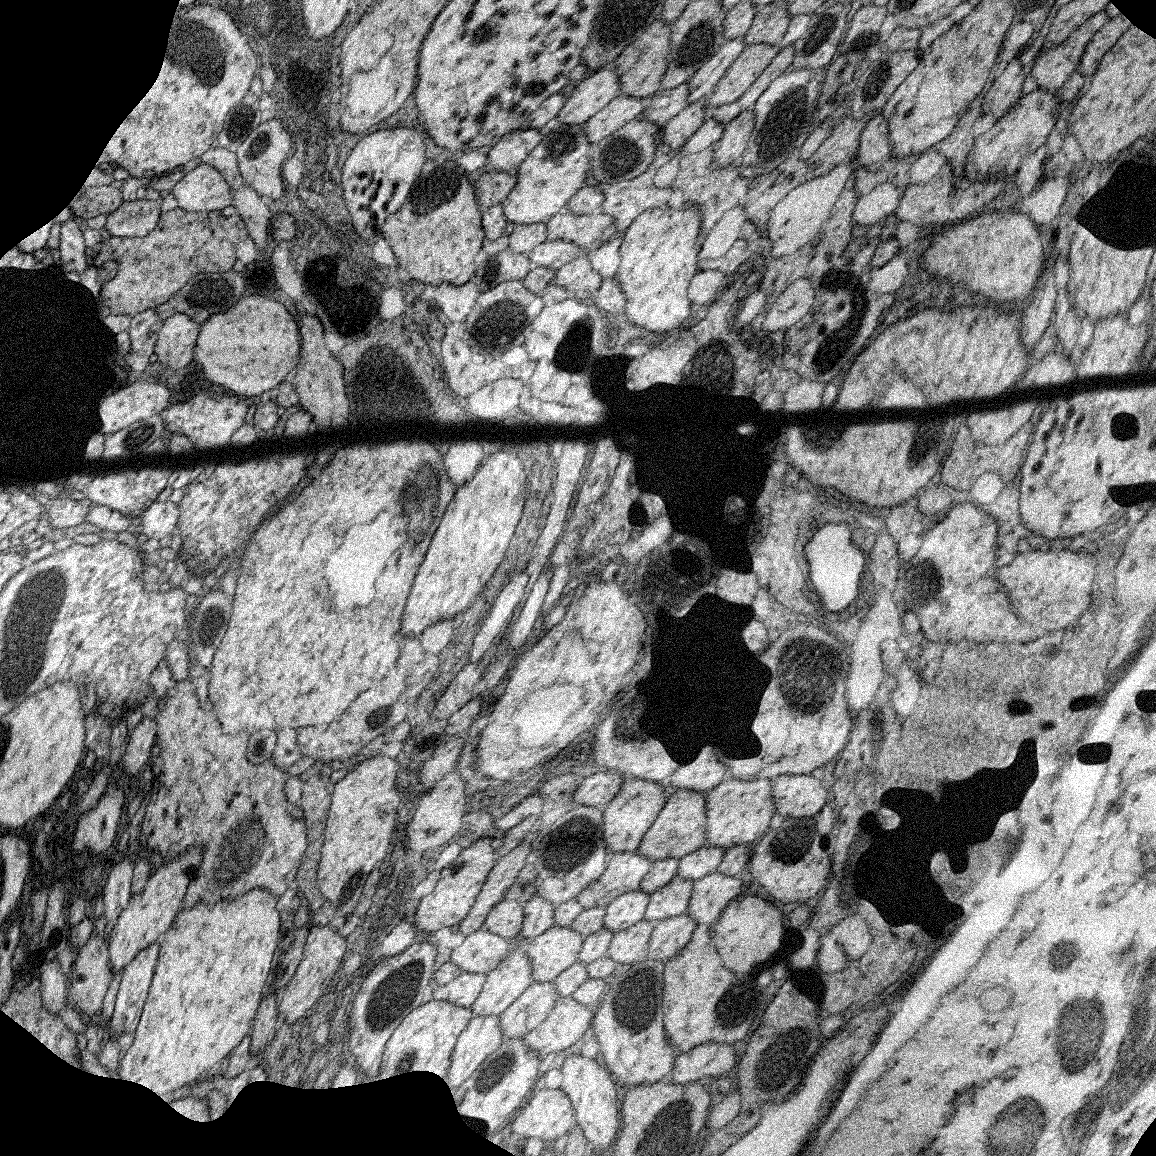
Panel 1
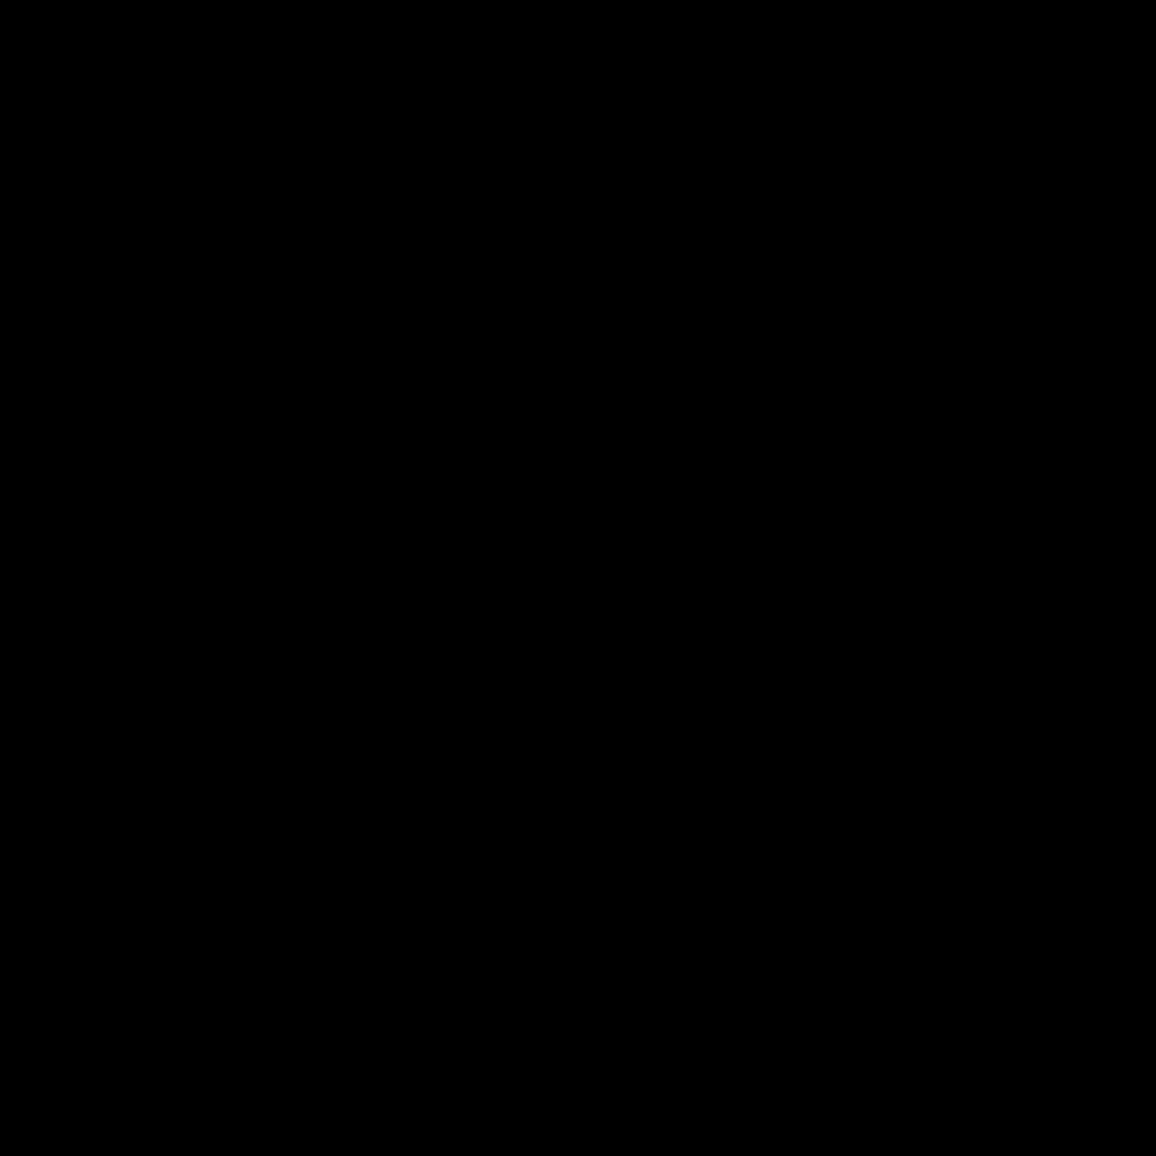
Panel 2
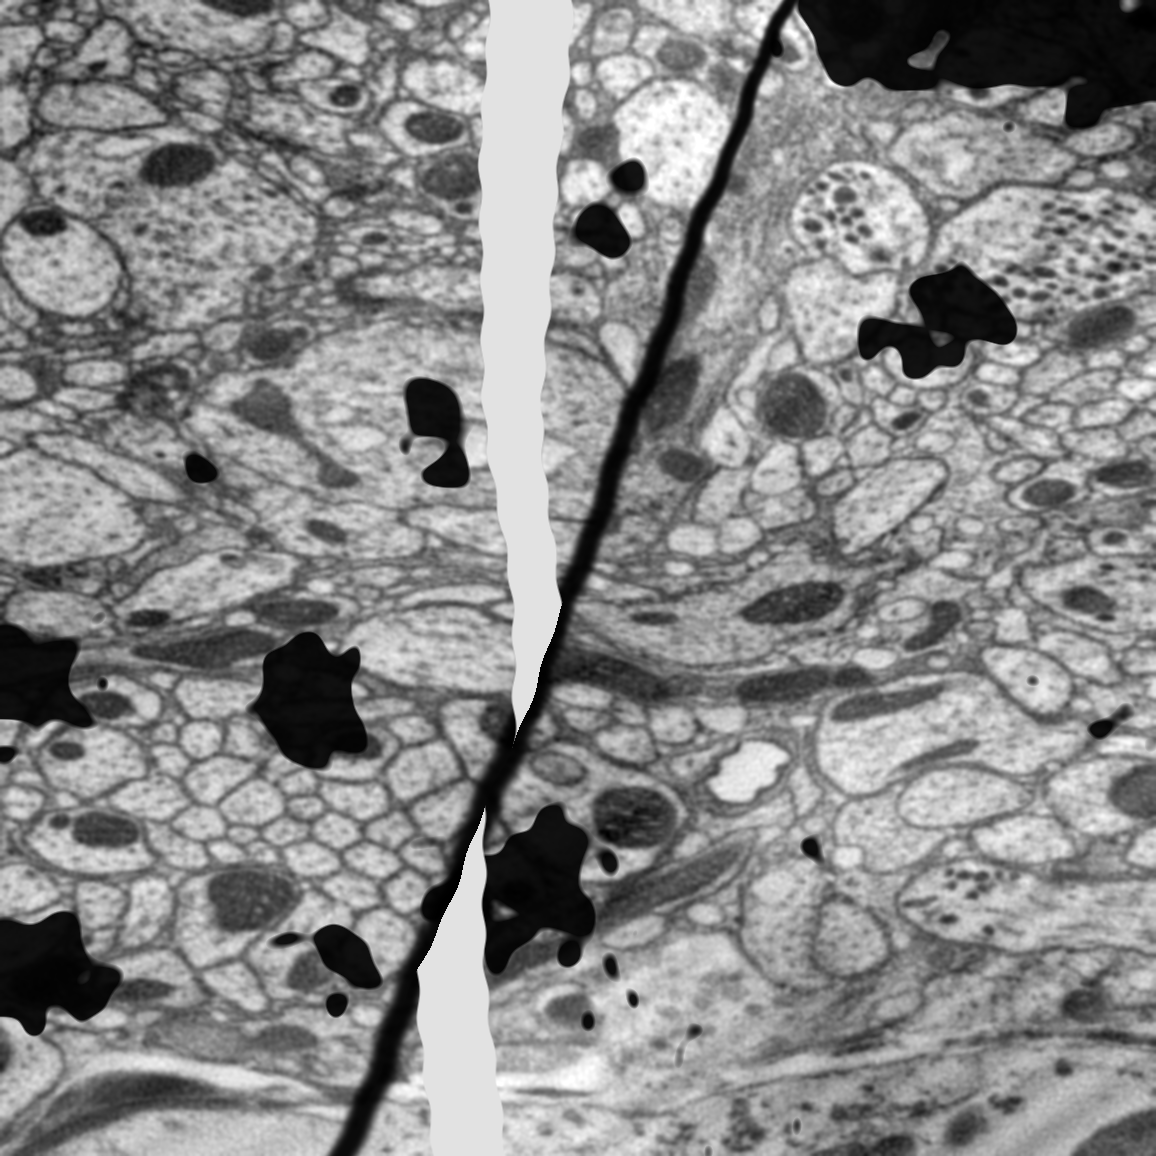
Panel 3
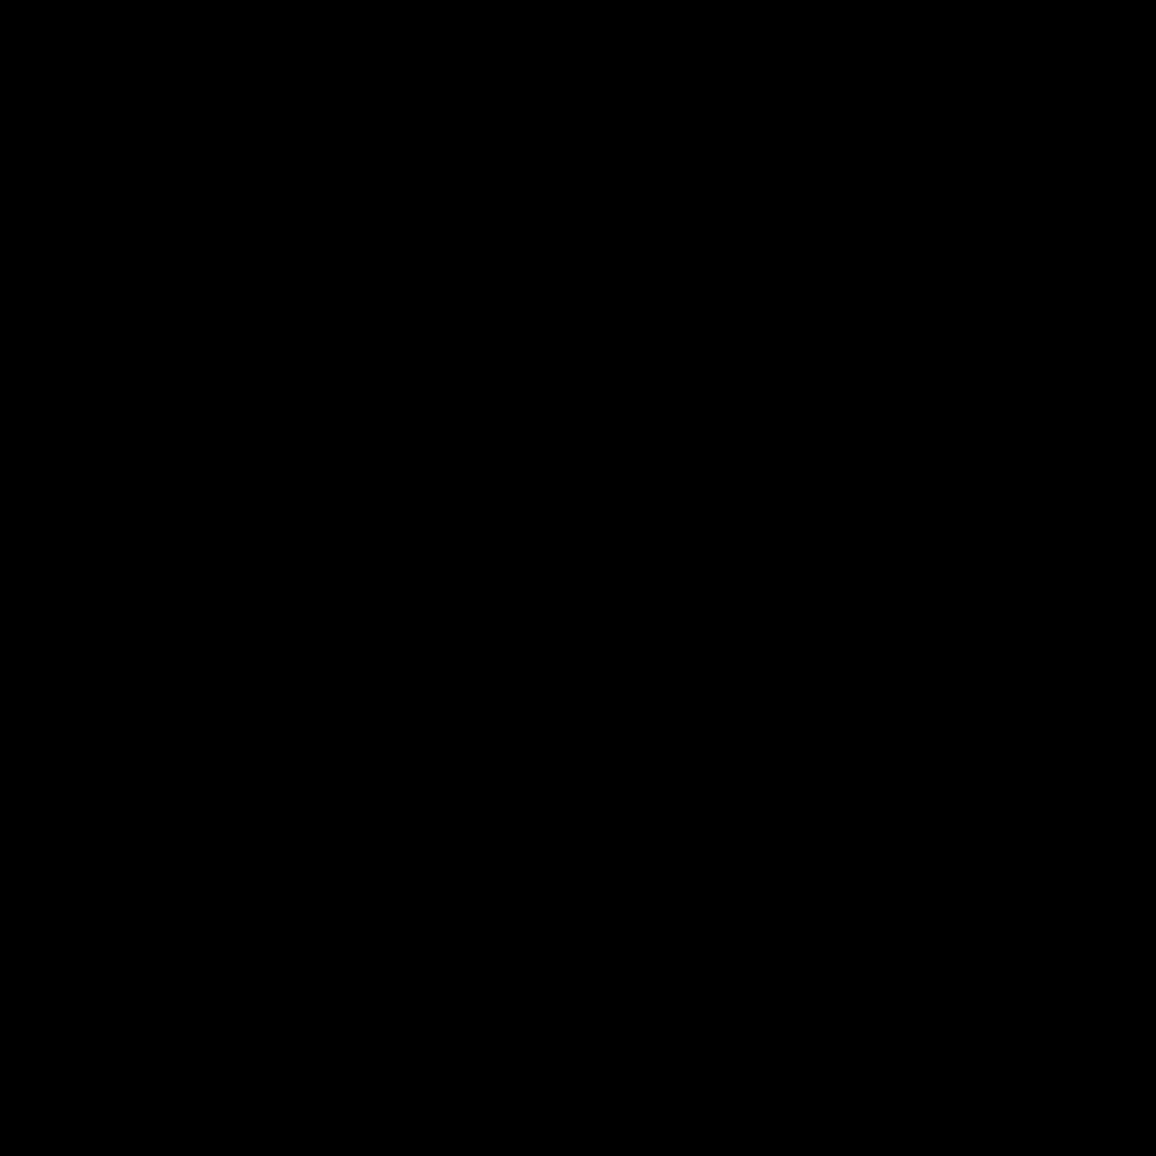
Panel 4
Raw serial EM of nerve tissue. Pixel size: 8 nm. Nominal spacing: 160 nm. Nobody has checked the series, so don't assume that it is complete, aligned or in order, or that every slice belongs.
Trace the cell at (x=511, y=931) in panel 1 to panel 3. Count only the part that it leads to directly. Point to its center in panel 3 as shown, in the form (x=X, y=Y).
(x=243, y=741)

